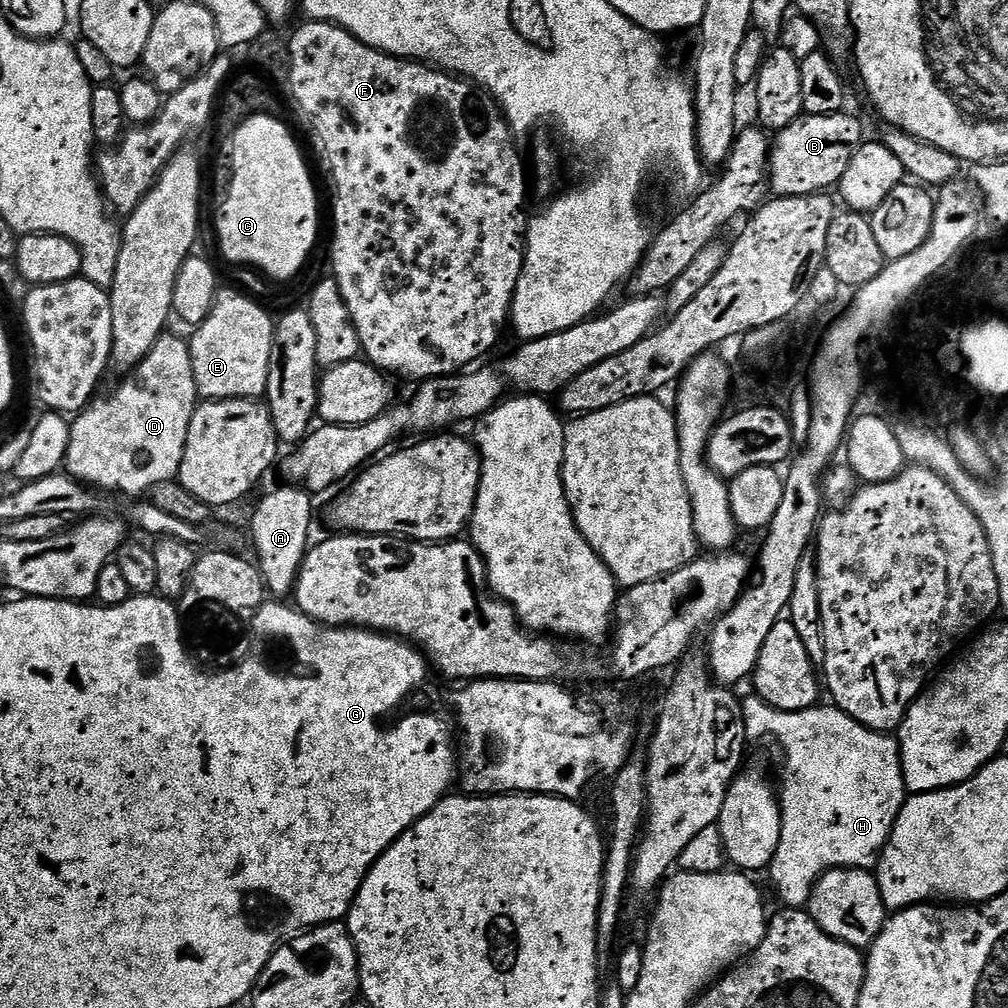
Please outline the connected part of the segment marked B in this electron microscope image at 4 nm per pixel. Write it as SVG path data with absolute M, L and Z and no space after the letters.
M847 111L835 112L833 116L805 114L790 126L783 128L781 132L775 133L774 147L770 152L770 188L777 197L815 196L827 193L839 185L846 168L850 166L851 159L865 139L863 126L854 117L848 115Z

